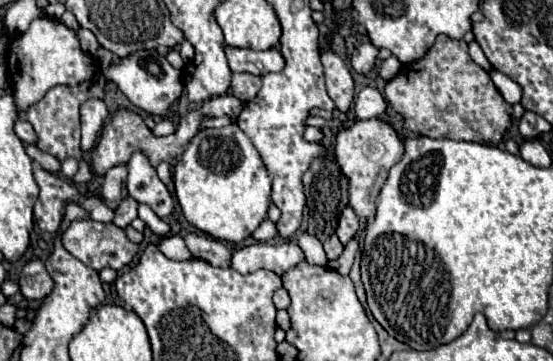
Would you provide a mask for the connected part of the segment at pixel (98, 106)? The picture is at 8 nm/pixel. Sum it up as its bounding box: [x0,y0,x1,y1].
[80,97,108,151]

